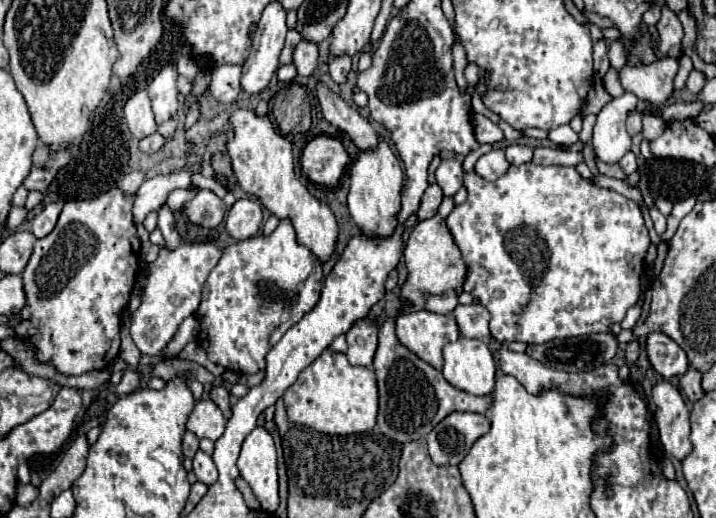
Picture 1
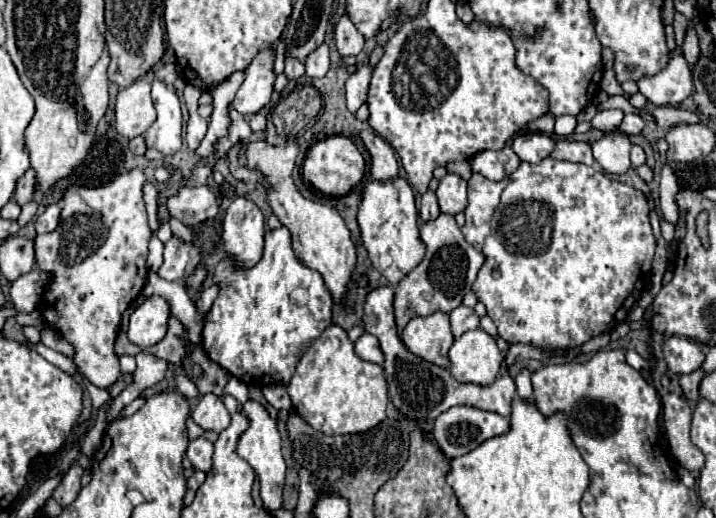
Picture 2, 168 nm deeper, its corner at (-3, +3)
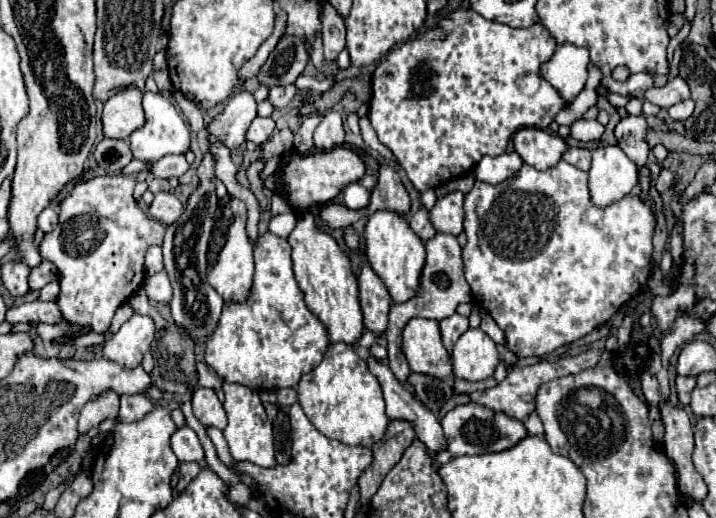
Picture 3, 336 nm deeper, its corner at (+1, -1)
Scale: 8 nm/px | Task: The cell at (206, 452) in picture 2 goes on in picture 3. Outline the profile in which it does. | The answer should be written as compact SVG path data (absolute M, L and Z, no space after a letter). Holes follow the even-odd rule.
M185 426L185 428L179 428L173 438L171 438L171 448L177 456L179 462L203 462L205 460L205 452L203 452L203 446L197 438L197 434Z

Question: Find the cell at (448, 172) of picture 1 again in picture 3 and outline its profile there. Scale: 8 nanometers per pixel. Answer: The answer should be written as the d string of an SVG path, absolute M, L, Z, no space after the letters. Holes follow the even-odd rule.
M455 190L437 198L431 210L431 222L437 232L457 236L463 230L463 194Z

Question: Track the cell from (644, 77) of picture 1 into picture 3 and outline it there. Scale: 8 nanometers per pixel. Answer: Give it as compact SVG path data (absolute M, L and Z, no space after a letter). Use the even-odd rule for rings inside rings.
M677 76L661 88L655 88L655 86L649 88L643 96L645 96L645 100L649 100L651 104L655 104L659 108L671 108L673 104L689 98L689 86L685 84L685 80L681 76Z

